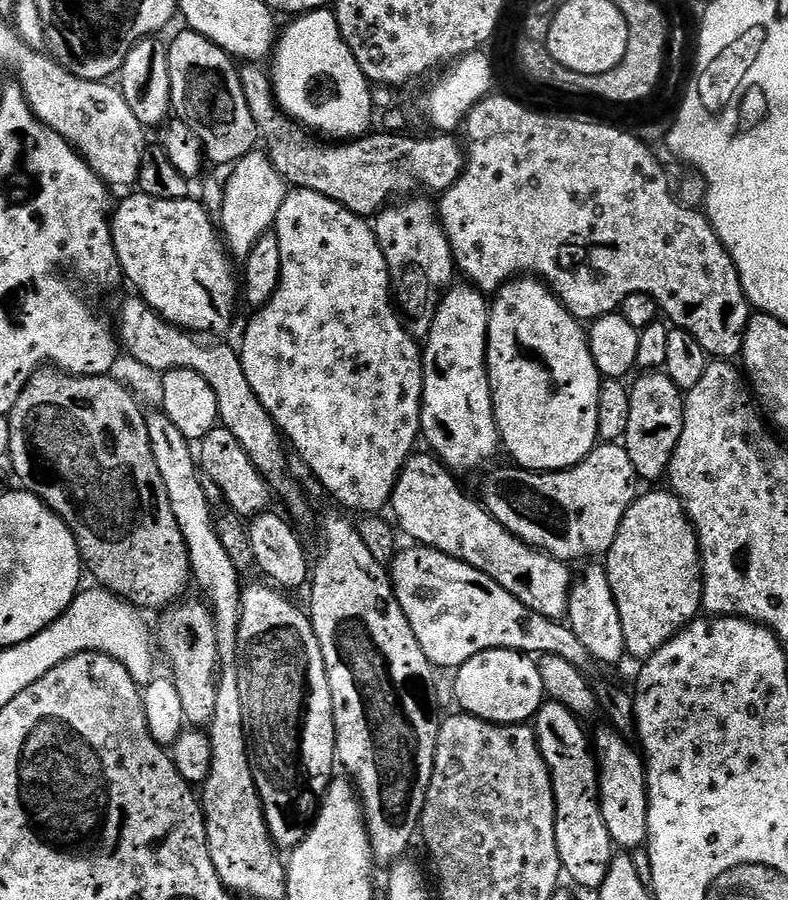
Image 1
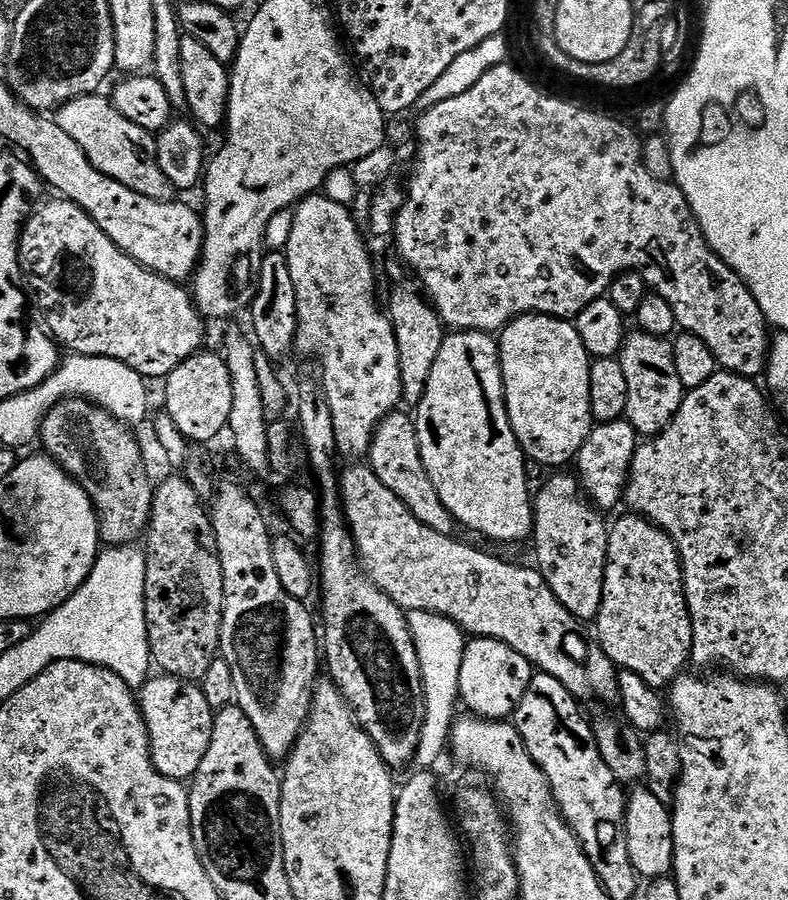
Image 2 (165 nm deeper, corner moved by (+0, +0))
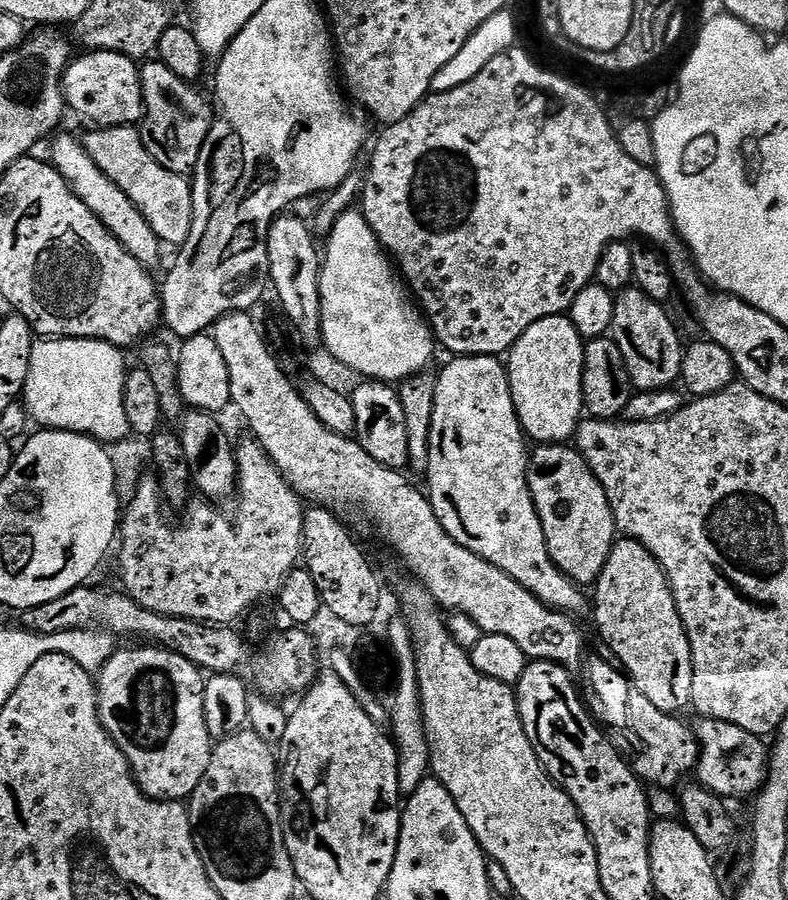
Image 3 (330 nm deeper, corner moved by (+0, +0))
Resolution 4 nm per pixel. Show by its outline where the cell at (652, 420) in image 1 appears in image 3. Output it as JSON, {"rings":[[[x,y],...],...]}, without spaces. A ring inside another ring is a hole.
{"rings":[[[629,286],[615,293],[614,318],[610,329],[610,339],[622,350],[626,358],[626,370],[632,379],[636,392],[653,392],[659,388],[673,387],[680,379],[680,368],[676,365],[676,347],[682,337],[676,333],[676,324],[668,317],[668,308],[646,298],[642,290]]]}

